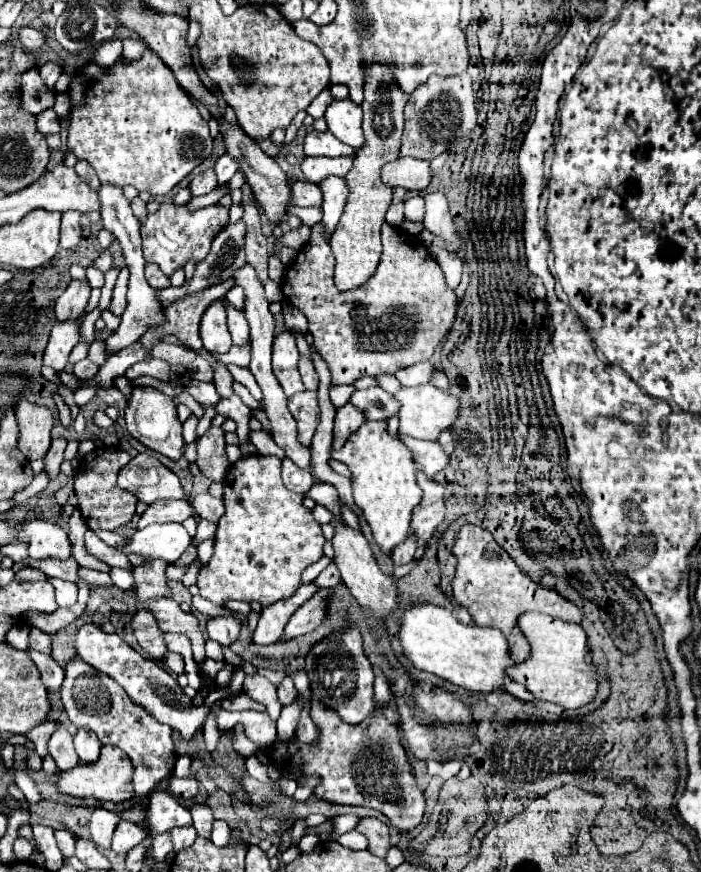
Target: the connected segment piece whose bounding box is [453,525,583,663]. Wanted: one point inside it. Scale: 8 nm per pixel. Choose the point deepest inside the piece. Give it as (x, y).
(489, 584)

